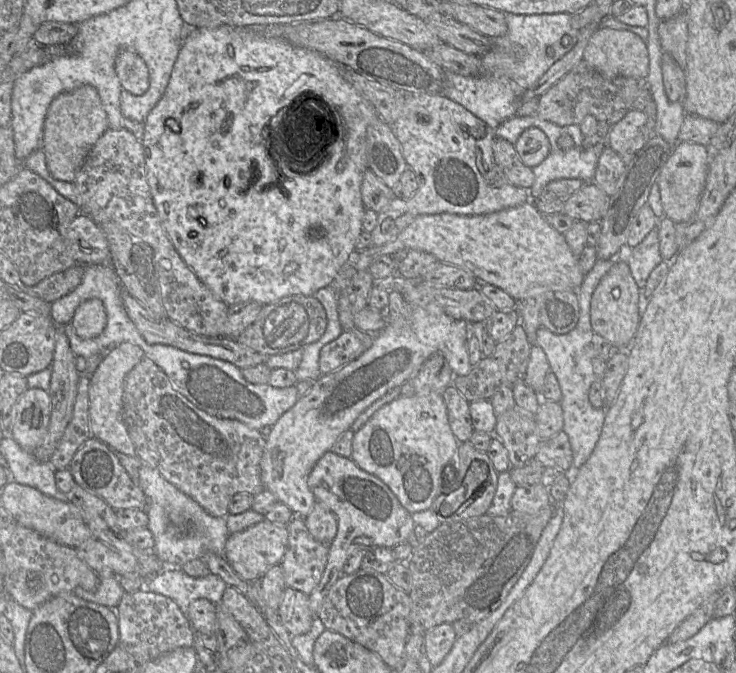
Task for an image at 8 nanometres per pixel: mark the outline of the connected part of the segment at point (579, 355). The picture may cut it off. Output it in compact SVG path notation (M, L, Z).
M598 259L592 269L584 277L581 286L577 289L580 314L577 325L574 329L566 334L555 334L545 327L540 327L536 332L536 345L540 346L546 354L547 360L550 365L550 370L553 372L558 380L562 398L559 402L563 411L563 429L568 436L571 450L572 450L572 465L569 469L569 473L572 474L578 470L589 458L592 453L602 430L602 426L605 419L605 408L594 408L589 401L589 389L593 381L596 379L592 370L592 358L594 357L593 347L591 346L591 340L594 331L590 322L590 303L592 294L598 285L601 278L608 272L608 270L614 264L615 259Z

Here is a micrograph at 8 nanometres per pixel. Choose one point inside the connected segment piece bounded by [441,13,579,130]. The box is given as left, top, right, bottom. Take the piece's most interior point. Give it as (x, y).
(516, 61)

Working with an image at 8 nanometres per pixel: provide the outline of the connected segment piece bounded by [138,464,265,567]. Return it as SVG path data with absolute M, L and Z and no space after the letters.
M143 464L139 469L138 486L146 496L144 510L149 519L147 528L154 537L152 552L168 567L182 567L186 562L202 558L209 552L224 557L229 534L241 532L265 520L263 514L251 509L226 517L212 516L196 501L163 478L158 470L147 464Z

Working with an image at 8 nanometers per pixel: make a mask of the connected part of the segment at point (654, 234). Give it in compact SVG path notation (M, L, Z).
M653 228L647 236L635 247L624 244L620 249L618 259L625 259L631 274L639 288L646 285L651 271L661 262L659 236L657 228Z

